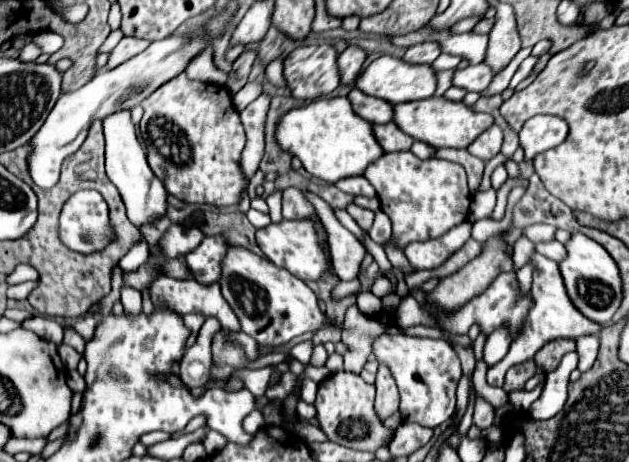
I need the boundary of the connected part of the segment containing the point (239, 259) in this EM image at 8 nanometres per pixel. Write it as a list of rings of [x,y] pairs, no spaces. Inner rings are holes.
[[[232,246],[226,260],[222,262],[220,286],[226,302],[234,308],[242,332],[250,334],[260,346],[280,346],[300,334],[316,334],[324,328],[344,330],[320,310],[316,294],[296,276],[276,268],[268,258],[252,254],[246,248]]]

